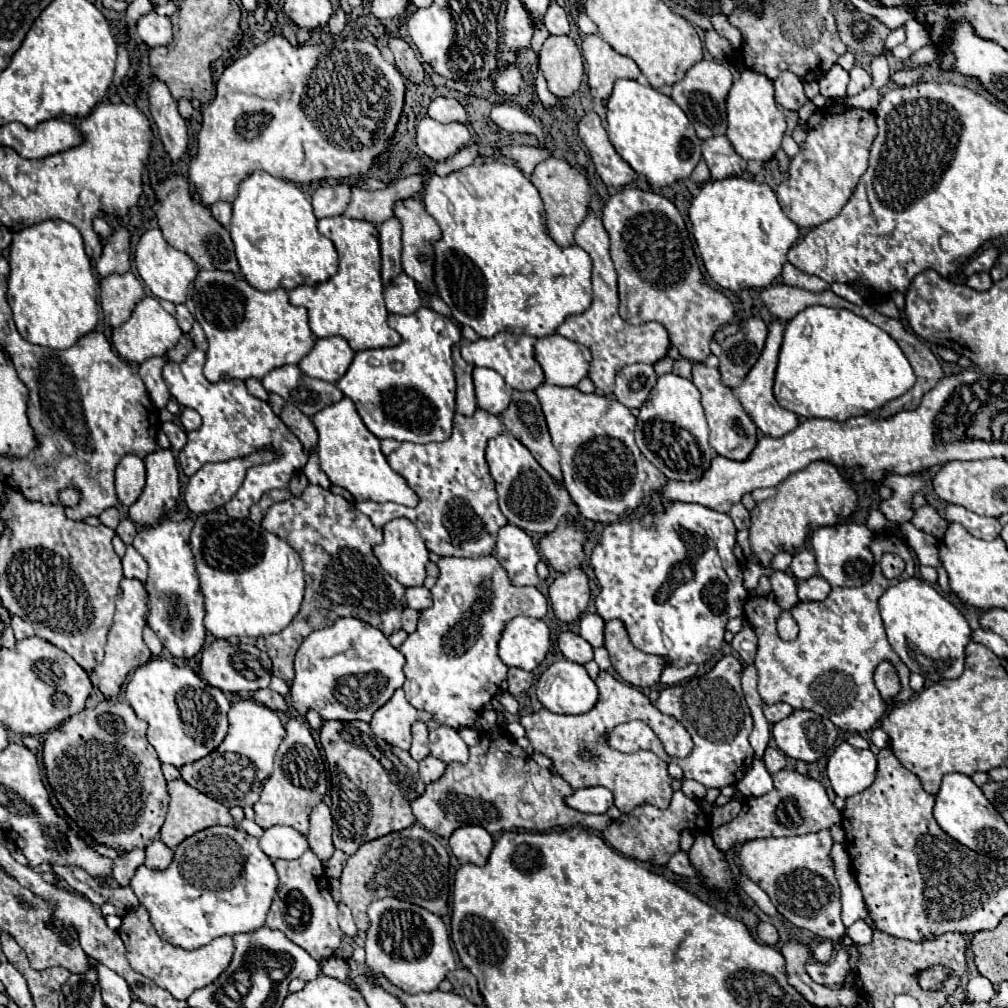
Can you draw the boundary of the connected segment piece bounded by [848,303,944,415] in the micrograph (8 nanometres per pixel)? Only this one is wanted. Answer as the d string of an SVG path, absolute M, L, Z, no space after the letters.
M848 303L848 307L852 309L852 311L856 311L858 315L862 315L864 319L868 319L868 321L872 321L872 323L876 323L876 325L880 325L886 333L890 333L896 341L898 341L898 345L902 347L902 351L904 351L904 355L908 357L908 361L910 361L910 365L914 367L914 373L916 373L916 383L914 383L914 387L910 389L910 391L906 391L904 395L900 395L900 397L896 397L894 401L888 401L882 409L880 409L880 415L888 415L888 413L896 413L896 411L900 411L900 409L914 409L918 403L920 403L920 399L922 399L922 395L928 391L928 389L932 389L942 377L944 377L944 373L942 373L942 367L940 367L940 361L934 357L934 353L930 351L930 347L928 347L928 343L924 343L924 341L920 341L914 333L910 333L910 331L904 331L904 327L902 327L902 323L898 321L898 319L892 319L892 317L886 317L886 315L882 315L882 313L878 313L878 311L874 311L872 307L868 307L868 305L862 305L862 307L856 307L856 305L852 305L852 303Z

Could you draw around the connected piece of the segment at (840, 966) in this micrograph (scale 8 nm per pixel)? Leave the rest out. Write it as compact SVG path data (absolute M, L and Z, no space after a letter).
M838 951L836 959L830 961L830 963L818 963L818 961L812 961L810 963L810 977L816 981L816 983L822 983L822 985L844 985L844 979L850 971L850 965L848 965L848 955L846 951Z

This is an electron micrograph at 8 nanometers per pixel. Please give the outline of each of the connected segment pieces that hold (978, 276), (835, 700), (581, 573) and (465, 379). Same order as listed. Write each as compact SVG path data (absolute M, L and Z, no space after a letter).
M974 273L966 279L966 285L976 291L984 291L984 289L990 289L992 277L990 277L990 273Z
M892 529L876 533L870 543L870 549L876 561L880 561L882 553L886 551L900 555L906 563L904 573L898 579L886 579L878 565L878 573L872 583L854 589L832 587L830 595L824 601L808 601L794 605L790 613L800 627L796 641L782 641L778 637L776 621L780 613L779 605L774 599L748 595L748 599L744 601L744 615L758 637L758 655L754 665L758 669L758 693L764 703L770 705L784 701L794 709L808 709L830 719L842 731L866 733L876 727L876 723L888 711L888 703L880 697L872 677L876 665L882 659L890 659L900 673L902 691L894 697L894 703L908 701L914 695L910 687L910 669L890 647L878 609L878 599L890 585L896 585L898 581L914 575L914 559L904 537L900 537L900 533Z
M572 567L568 573L558 575L548 591L550 603L554 607L554 615L560 621L578 619L590 601L590 577L582 567Z
M454 345L452 349L454 357L454 373L456 373L456 413L472 417L478 409L476 395L474 395L474 383L472 383L472 365L466 363L460 355L460 345Z

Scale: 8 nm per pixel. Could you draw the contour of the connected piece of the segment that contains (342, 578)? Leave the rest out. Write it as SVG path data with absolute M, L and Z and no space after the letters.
M308 485L300 497L274 503L266 511L262 527L294 547L302 557L306 575L304 603L292 623L276 635L254 639L256 647L270 655L274 663L272 673L276 677L292 685L294 655L300 641L304 641L308 633L332 625L336 617L356 617L378 627L386 635L400 629L400 615L406 607L406 587L390 577L372 553L372 547L382 541L382 529L374 527L370 519L344 497L334 495L330 489L320 485Z

